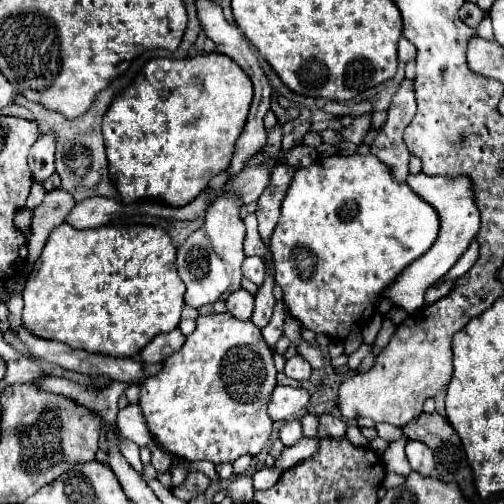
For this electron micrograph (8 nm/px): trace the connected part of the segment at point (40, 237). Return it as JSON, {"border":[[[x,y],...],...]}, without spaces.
{"border":[[[58,188],[46,194],[42,204],[32,212],[32,238],[28,240],[28,266],[34,266],[48,240],[48,234],[60,226],[70,210],[74,208],[76,200],[66,190]]]}

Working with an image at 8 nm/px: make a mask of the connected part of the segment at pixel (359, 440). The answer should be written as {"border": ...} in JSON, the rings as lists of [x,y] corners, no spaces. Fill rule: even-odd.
{"border":[[[356,425],[347,428],[346,437],[356,446],[368,446],[369,444]]]}

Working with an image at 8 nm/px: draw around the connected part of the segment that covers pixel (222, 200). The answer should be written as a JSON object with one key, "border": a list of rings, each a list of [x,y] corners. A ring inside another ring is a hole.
{"border":[[[224,194],[216,198],[208,210],[206,220],[200,230],[196,230],[192,236],[186,238],[186,242],[178,248],[178,274],[186,284],[184,300],[192,308],[200,308],[204,304],[226,300],[234,290],[240,288],[242,280],[242,260],[244,256],[244,236],[246,228],[240,218],[242,200],[234,194]]]}

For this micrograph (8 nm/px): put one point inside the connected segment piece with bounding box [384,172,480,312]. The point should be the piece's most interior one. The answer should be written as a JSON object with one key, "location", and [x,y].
{"location":[453,199]}

